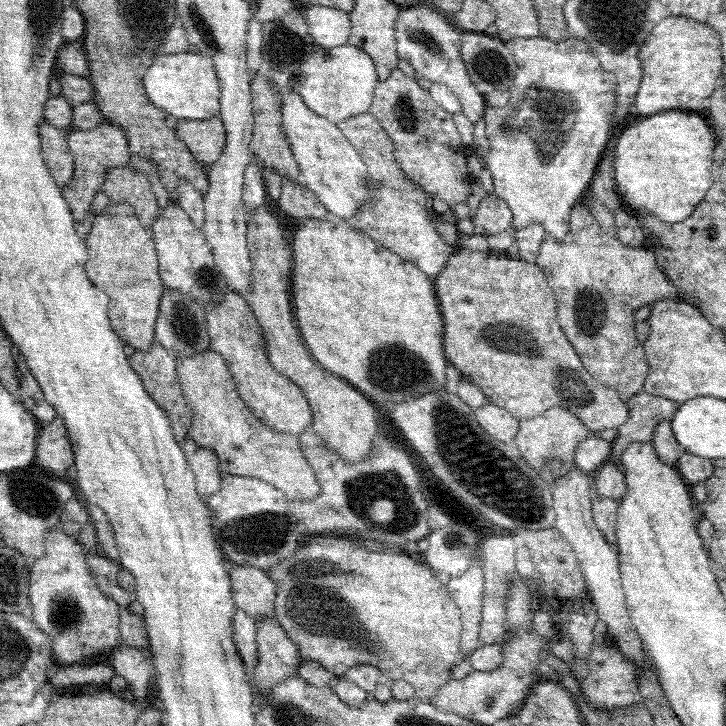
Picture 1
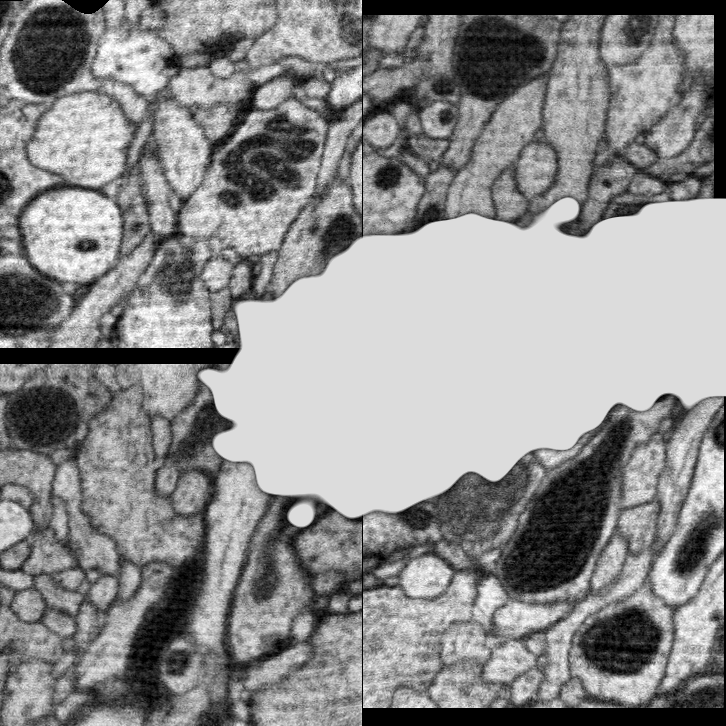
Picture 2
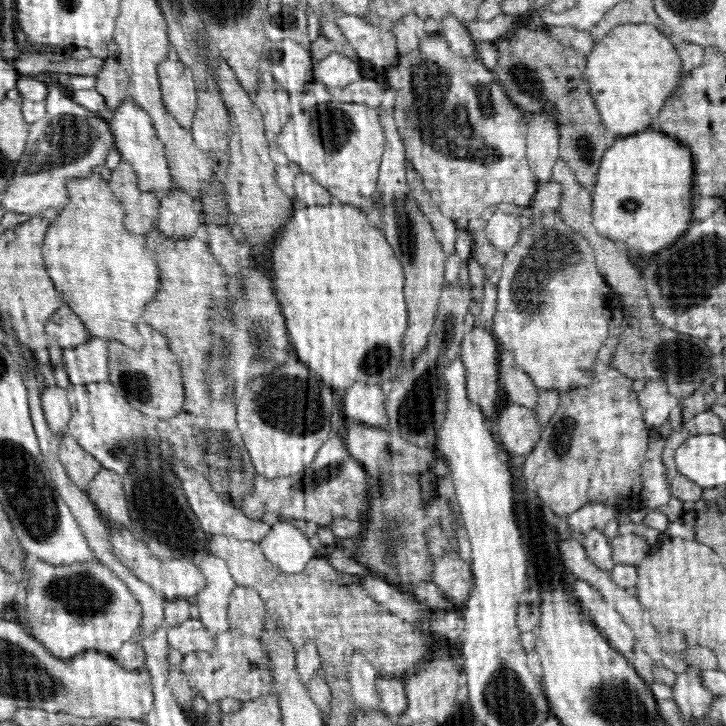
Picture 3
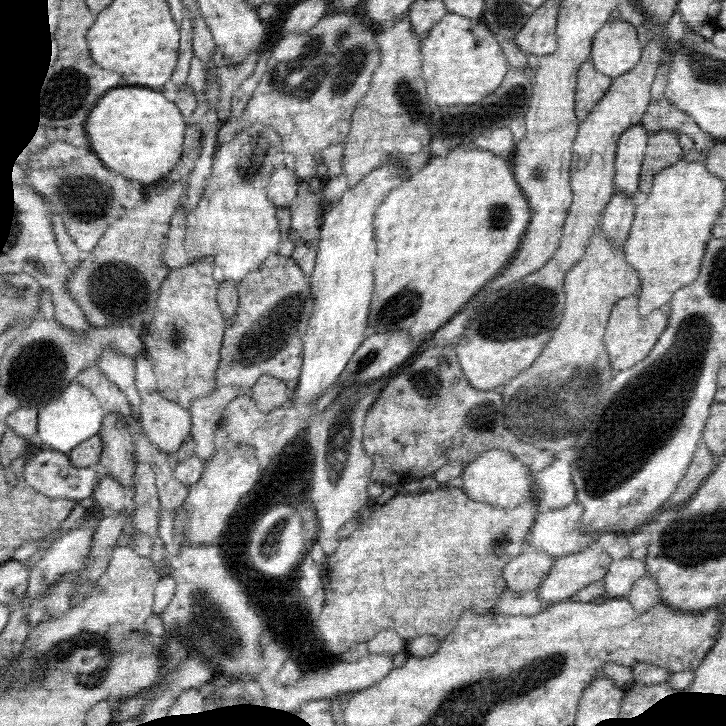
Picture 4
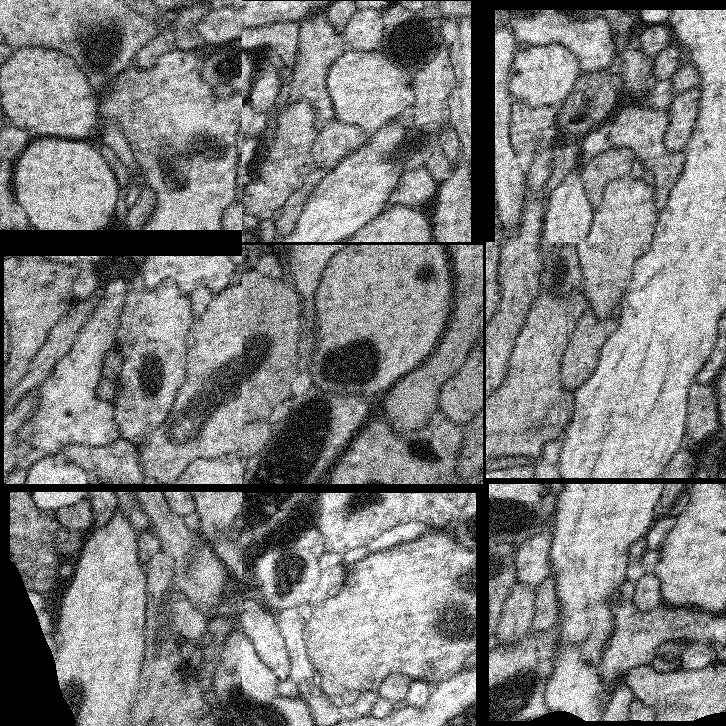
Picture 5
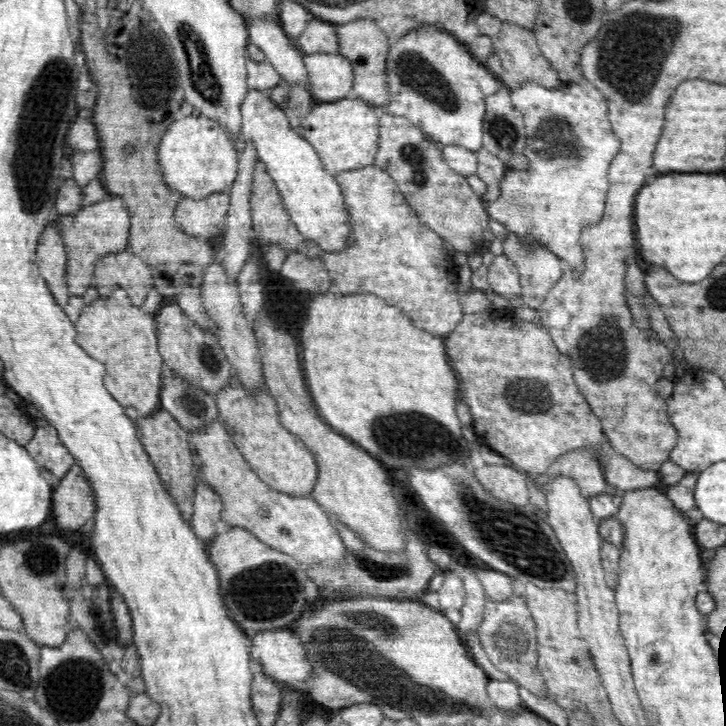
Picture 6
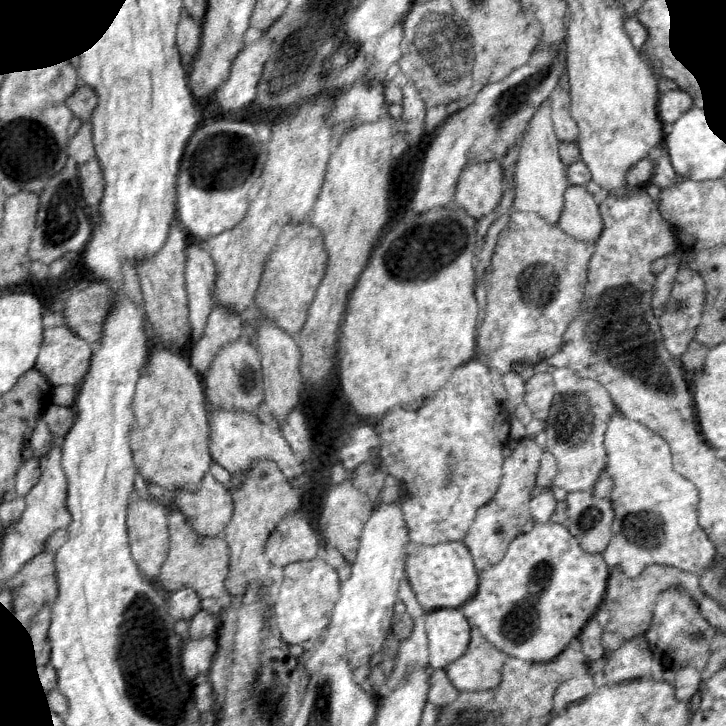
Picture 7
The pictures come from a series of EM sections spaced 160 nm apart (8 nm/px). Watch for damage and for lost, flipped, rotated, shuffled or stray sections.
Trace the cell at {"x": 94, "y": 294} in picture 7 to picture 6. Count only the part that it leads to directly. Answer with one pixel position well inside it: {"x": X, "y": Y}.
{"x": 72, "y": 503}

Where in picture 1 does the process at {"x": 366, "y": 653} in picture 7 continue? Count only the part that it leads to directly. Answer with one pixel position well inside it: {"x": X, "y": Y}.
{"x": 330, "y": 168}

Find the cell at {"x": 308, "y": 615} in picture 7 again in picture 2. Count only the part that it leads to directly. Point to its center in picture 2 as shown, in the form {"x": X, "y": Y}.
{"x": 536, "y": 167}

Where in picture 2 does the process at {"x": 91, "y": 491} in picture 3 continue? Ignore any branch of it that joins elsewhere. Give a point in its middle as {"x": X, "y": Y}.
{"x": 609, "y": 565}

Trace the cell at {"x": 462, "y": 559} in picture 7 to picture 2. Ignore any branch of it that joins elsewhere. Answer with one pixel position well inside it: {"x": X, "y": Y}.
{"x": 379, "y": 196}

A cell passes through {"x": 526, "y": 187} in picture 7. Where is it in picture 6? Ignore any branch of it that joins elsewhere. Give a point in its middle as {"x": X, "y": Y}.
{"x": 568, "y": 517}

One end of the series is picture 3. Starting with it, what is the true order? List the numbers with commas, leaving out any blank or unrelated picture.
3, 2, 4, 5, 1, 6, 7

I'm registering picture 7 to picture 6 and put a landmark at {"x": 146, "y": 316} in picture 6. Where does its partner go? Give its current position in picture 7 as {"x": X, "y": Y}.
{"x": 210, "y": 472}

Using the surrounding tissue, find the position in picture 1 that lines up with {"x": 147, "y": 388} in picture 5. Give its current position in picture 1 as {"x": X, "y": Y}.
{"x": 598, "y": 344}

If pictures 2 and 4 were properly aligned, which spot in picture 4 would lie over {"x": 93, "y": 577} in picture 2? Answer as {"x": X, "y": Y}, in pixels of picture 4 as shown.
{"x": 176, "y": 471}

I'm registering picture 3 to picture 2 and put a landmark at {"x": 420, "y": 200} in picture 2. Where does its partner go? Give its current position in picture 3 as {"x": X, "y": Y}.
{"x": 305, "y": 152}

